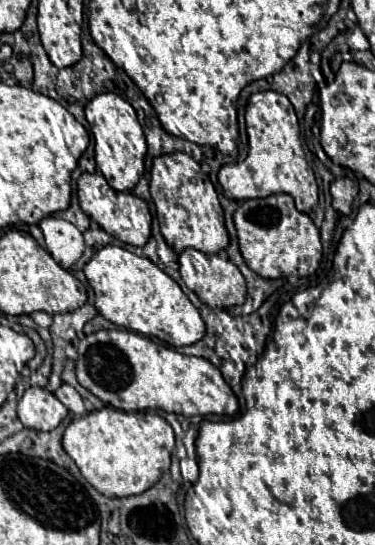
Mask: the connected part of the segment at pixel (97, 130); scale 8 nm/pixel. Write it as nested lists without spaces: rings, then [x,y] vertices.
[[[101,93],[85,105],[85,117],[95,139],[95,163],[99,173],[107,179],[111,189],[131,191],[143,175],[143,161],[147,154],[146,139],[133,107],[117,93]]]

